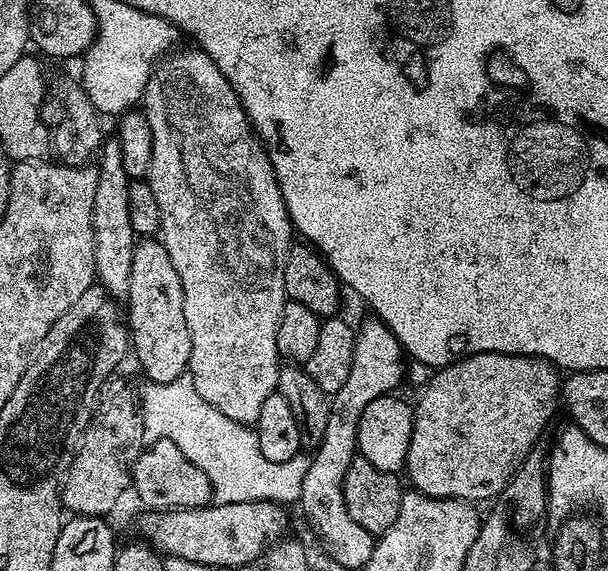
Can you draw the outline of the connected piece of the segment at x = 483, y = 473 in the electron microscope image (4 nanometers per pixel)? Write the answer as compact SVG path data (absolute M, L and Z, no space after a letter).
M495 351L486 354L472 354L466 358L461 358L458 362L453 362L449 366L440 367L425 382L421 391L421 399L415 402L413 411L413 431L411 432L411 448L407 448L407 460L405 461L404 473L409 474L408 485L414 491L426 494L431 498L456 498L462 502L478 504L486 498L492 500L500 494L502 488L515 476L519 464L533 451L533 447L542 441L541 433L545 430L545 425L553 418L553 413L559 410L559 375L558 367L551 362L546 362L544 358L532 358L522 354L497 354Z

